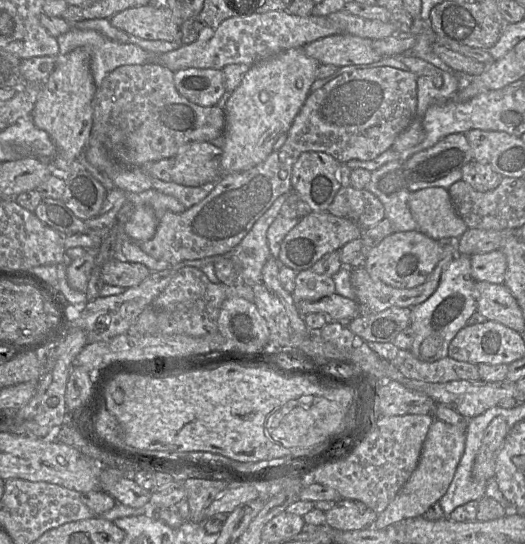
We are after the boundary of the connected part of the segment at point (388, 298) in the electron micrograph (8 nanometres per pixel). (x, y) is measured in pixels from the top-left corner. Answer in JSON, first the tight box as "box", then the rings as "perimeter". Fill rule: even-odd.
{"box":[350,243,456,316],"perimeter":[[[443,243],[443,255],[427,280],[414,288],[400,289],[391,287],[380,280],[373,279],[363,266],[350,269],[351,284],[354,288],[356,301],[359,305],[359,315],[368,316],[382,312],[392,307],[412,308],[426,301],[437,289],[441,275],[446,266],[456,256],[454,245]]]}

